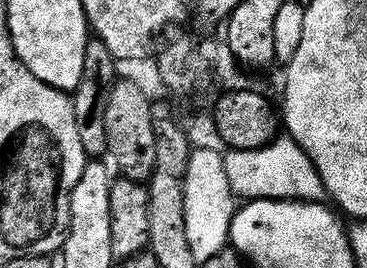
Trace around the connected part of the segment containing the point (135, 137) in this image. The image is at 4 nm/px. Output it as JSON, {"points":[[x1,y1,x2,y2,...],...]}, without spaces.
{"points":[[117,79,109,87,103,123,106,127,107,153,114,158,127,178,147,181,155,166,156,144,151,125,151,99,130,80]]}

